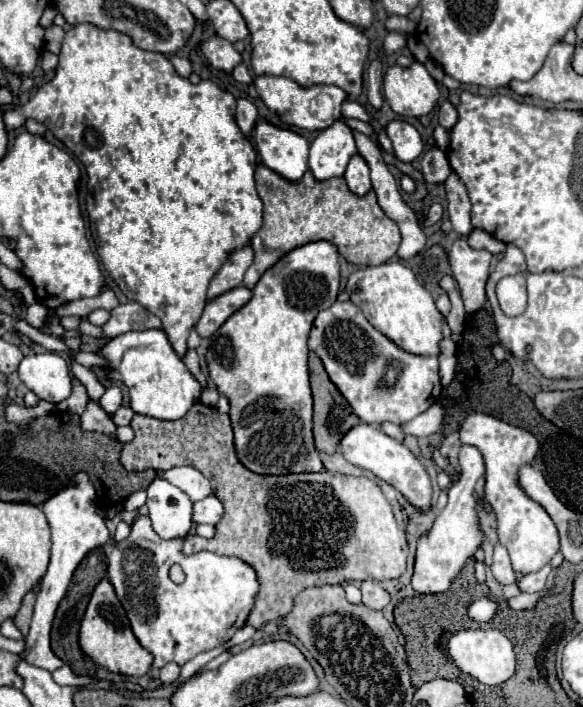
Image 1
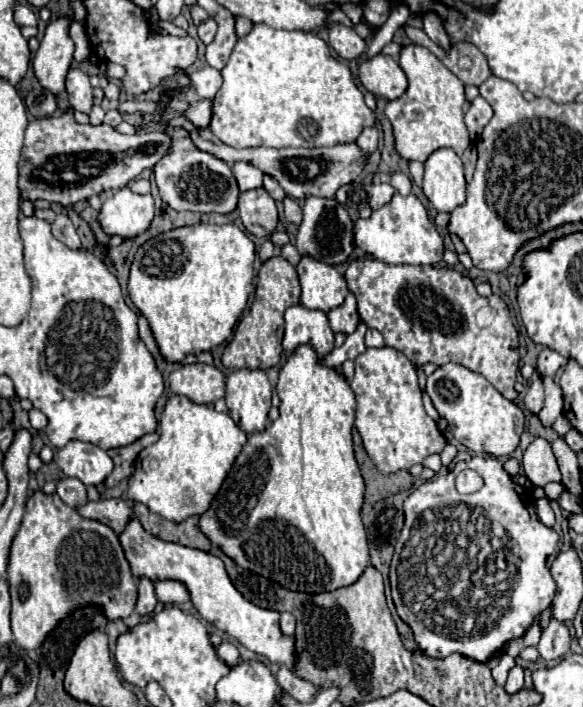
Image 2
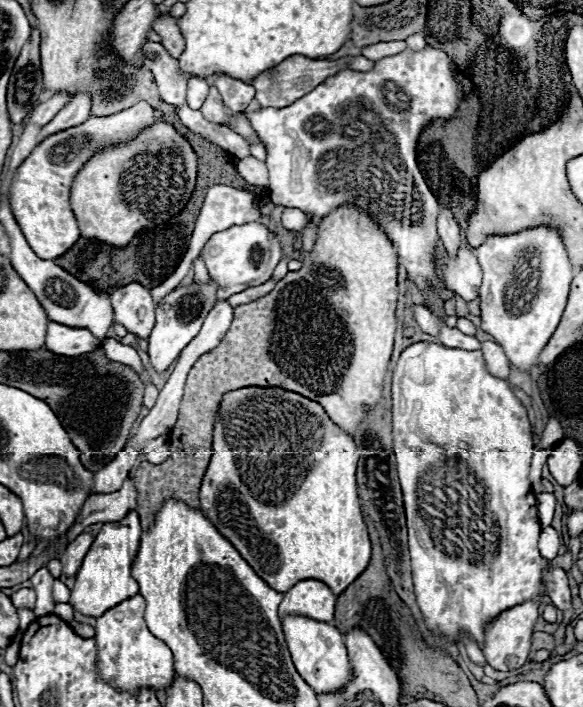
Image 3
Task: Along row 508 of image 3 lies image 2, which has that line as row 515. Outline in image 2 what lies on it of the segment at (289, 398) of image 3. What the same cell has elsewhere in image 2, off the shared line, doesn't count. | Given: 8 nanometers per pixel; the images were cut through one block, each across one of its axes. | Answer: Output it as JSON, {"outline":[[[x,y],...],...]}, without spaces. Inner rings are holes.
{"outline":[[[298,346],[290,354],[290,358],[286,360],[286,364],[280,370],[276,392],[280,396],[280,418],[276,422],[272,422],[264,432],[254,432],[248,436],[246,446],[242,448],[240,456],[234,462],[234,468],[230,470],[228,478],[224,480],[224,484],[220,488],[220,496],[216,494],[210,510],[200,516],[200,530],[208,536],[208,540],[212,544],[220,546],[220,550],[228,558],[232,558],[240,568],[256,572],[264,578],[270,578],[270,580],[278,582],[282,588],[296,590],[296,592],[308,592],[308,594],[332,592],[336,588],[354,584],[362,576],[364,568],[370,566],[368,540],[366,540],[366,530],[364,530],[362,516],[360,516],[362,502],[364,502],[364,480],[362,480],[360,468],[354,458],[354,448],[352,448],[352,426],[354,426],[354,416],[356,416],[356,398],[354,398],[354,392],[350,390],[348,382],[344,380],[344,376],[336,374],[334,368],[318,364],[318,354],[310,346]]]}

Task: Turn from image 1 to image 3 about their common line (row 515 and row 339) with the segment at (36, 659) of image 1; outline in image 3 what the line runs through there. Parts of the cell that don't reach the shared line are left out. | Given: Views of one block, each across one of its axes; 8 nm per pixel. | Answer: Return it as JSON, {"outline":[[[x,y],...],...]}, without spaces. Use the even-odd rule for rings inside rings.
{"outline":[[[48,322],[48,330],[46,330],[46,348],[52,350],[54,354],[68,354],[68,356],[76,356],[76,354],[84,354],[84,352],[92,352],[100,346],[100,340],[96,336],[92,336],[88,330],[84,328],[70,328],[58,322]]]}

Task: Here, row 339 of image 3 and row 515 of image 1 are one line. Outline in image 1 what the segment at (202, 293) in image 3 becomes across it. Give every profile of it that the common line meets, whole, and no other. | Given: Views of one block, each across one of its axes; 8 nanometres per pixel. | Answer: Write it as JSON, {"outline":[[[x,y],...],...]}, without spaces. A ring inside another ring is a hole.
{"outline":[[[154,478],[148,486],[148,510],[152,528],[164,540],[186,538],[194,520],[192,520],[192,500],[162,478]]]}

